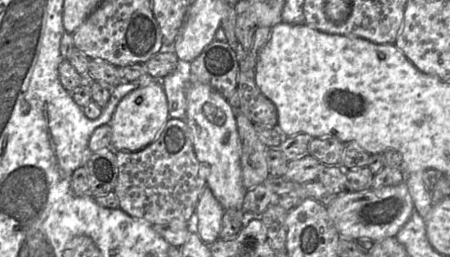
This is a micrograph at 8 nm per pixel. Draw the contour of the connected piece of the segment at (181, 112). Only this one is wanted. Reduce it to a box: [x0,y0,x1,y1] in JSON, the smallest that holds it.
[161,60,191,119]

